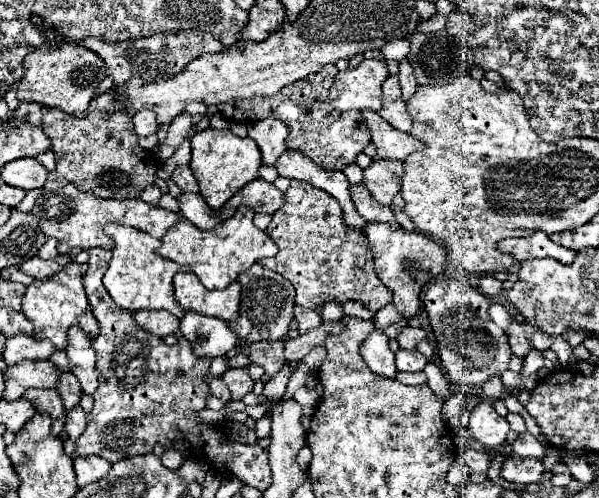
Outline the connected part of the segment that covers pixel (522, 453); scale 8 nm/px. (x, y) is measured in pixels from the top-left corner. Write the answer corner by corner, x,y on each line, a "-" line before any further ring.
525,432
515,440
512,444
512,456
519,457
531,457
531,458
543,458
543,446
541,442
531,434
531,432

